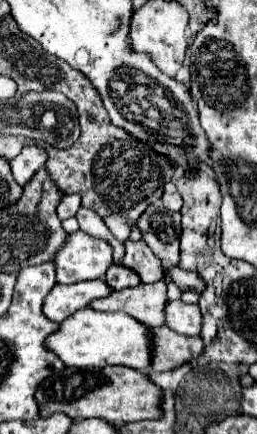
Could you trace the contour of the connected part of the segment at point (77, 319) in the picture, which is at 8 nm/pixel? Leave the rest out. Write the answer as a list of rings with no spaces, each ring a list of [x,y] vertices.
[[[90,307],[76,311],[64,319],[54,335],[46,339],[46,347],[54,351],[66,367],[106,367],[126,365],[142,373],[150,371],[150,327],[138,323],[126,313],[94,311]]]

